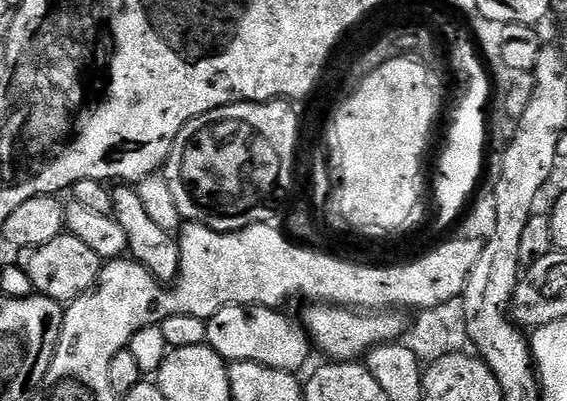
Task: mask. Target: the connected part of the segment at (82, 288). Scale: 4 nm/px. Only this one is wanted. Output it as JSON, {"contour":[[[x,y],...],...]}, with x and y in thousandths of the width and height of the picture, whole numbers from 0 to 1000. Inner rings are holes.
{"contour":[[[113,581],[86,601],[86,611],[41,621],[32,636],[32,663],[44,671],[63,728],[113,761],[123,761],[131,746],[145,746],[175,703],[175,686],[185,663],[185,651],[171,641],[157,611],[150,611],[145,584],[139,581]]]}

